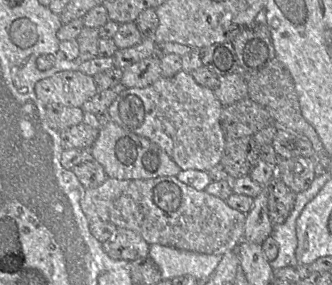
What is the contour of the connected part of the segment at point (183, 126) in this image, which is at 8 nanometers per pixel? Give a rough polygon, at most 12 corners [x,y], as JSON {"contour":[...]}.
{"contour":[[181,70],[124,90],[106,115],[182,171],[226,144],[212,89]]}

